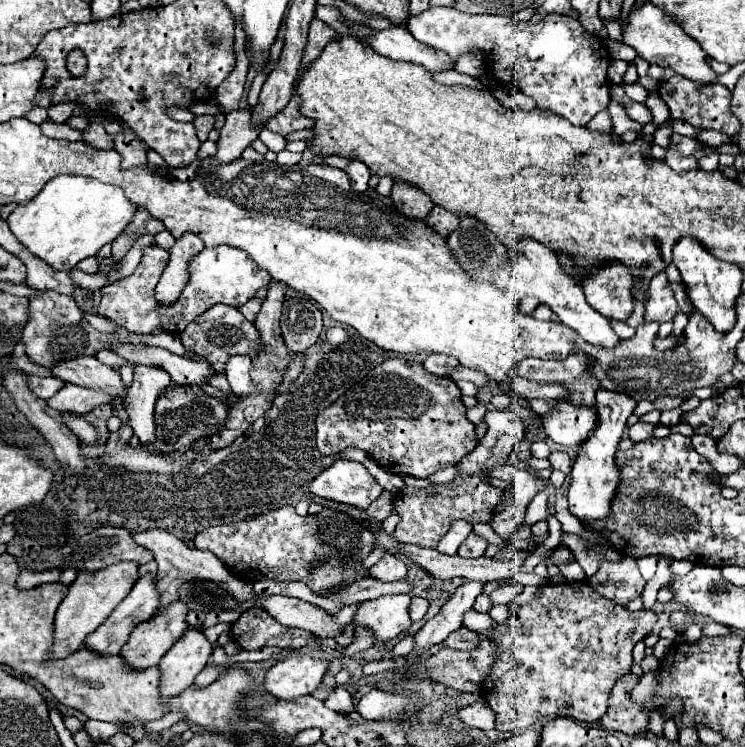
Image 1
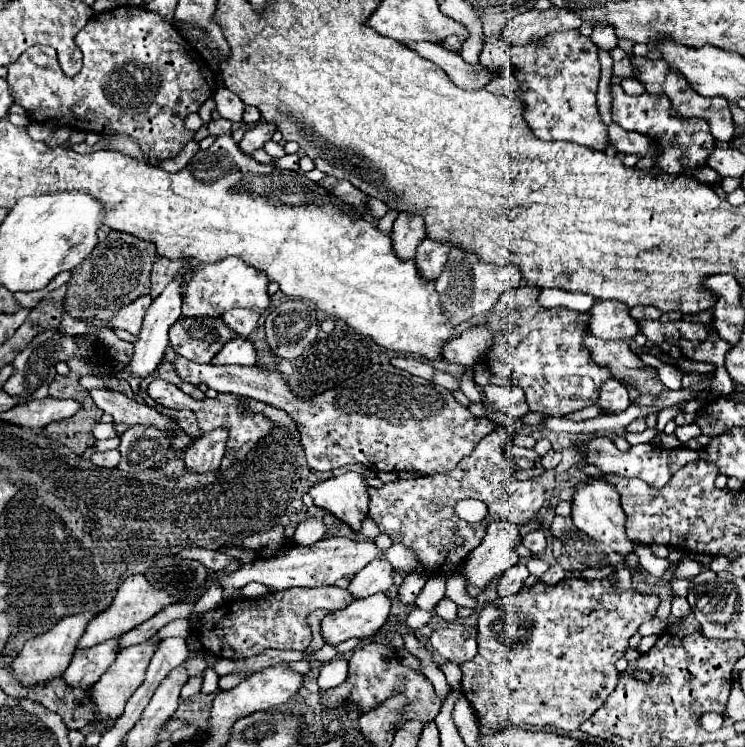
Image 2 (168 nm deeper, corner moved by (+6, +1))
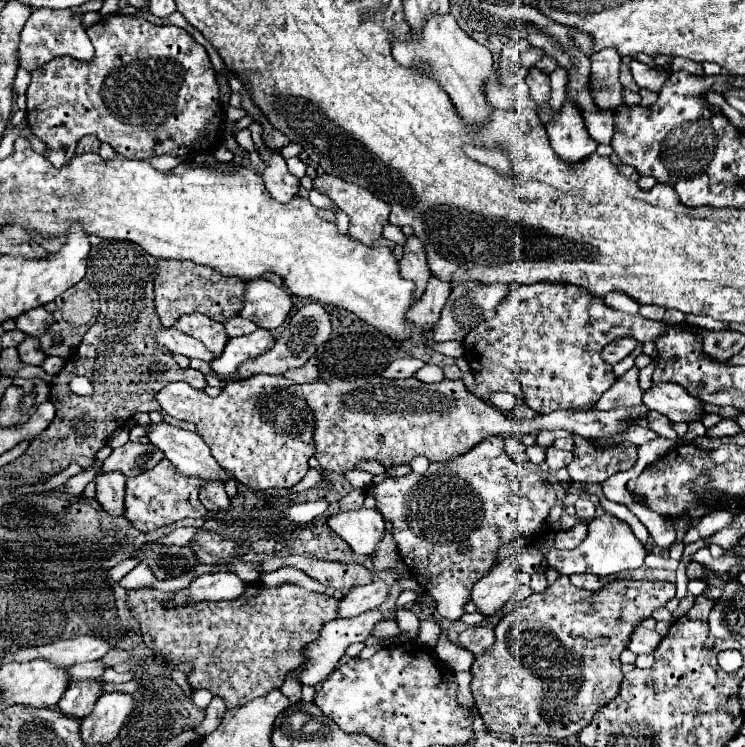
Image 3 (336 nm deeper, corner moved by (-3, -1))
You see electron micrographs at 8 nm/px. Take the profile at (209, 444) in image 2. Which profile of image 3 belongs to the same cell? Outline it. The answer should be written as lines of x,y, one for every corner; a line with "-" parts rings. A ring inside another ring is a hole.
207,480
199,492
199,500
205,504
207,510
219,510
229,504
229,496
219,480

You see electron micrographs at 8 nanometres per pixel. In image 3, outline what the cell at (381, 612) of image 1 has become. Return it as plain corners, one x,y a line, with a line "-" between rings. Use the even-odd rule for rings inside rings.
371,608
359,616
353,616
353,618
335,618
335,620
329,620
323,628
321,628
321,634
317,640
313,640
309,646
307,646
307,660
305,660
305,670
299,674
299,680
301,684
309,684
309,686
315,686
319,684
321,680
325,680
329,676
329,672
337,666
339,658
345,654
347,646
351,646
353,642
365,642
369,636
373,636
373,628
377,622
383,620
383,612
379,608

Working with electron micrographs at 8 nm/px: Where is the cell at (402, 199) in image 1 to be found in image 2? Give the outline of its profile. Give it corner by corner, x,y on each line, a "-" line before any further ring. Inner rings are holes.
398,214
392,230
392,246
398,258
410,260
416,256
418,244
426,238
424,220
412,214

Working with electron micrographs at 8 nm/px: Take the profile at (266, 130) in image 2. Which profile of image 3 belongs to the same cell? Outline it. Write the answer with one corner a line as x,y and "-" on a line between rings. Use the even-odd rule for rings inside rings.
275,150
271,154
261,178
263,178
269,194
275,196
275,200
279,200
279,202
287,202
287,200
291,200
291,196
295,196
299,192
297,190
299,178
287,170
287,164
285,164
283,156
279,156
279,150

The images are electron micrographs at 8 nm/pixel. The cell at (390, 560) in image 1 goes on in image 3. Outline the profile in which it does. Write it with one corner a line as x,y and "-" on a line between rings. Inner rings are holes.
375,580
365,586
355,586
347,594
347,598
339,602
339,618
357,616
365,610
380,607
387,598
389,598
389,588
383,580

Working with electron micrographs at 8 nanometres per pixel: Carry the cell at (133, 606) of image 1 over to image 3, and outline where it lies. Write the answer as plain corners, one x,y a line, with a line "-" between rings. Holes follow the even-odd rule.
73,680
59,700
59,708
63,714
73,718
83,718
91,714
95,700
103,694
103,682
97,680

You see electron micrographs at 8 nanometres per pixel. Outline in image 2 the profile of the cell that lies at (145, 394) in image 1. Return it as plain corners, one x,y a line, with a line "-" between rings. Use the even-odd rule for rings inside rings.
184,270
176,276
172,284
164,288
164,292
150,304
142,332
138,336
136,352
130,362
130,368
136,376
146,378
150,376
164,358
168,348
168,330
170,326
182,316
182,296
180,296
180,282

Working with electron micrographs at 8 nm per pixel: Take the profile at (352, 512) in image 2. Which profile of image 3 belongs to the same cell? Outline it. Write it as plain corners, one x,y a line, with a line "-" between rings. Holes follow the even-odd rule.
357,508
357,510
339,510
327,518
327,524
337,532
353,552
361,556
371,556
375,544
385,532
385,520
377,508

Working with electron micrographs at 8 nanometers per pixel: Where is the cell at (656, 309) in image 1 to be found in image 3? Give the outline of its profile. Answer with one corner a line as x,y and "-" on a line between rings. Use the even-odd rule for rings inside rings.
641,305
639,308
639,314
645,316
645,318
653,318
653,320
663,321
666,309
657,305

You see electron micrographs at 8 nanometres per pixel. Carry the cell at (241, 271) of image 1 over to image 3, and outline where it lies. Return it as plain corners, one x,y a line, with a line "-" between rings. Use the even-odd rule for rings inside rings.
259,278
245,282
243,308
239,316
253,320
259,328
275,330
291,310
291,296
271,280

